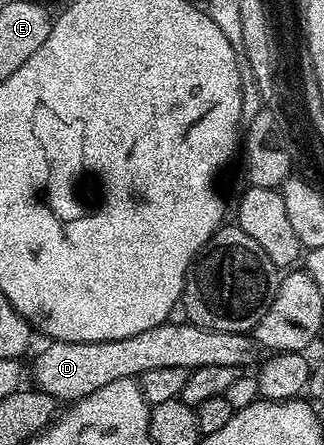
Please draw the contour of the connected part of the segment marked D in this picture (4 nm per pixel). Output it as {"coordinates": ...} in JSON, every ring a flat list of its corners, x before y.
{"coordinates":[[170,320,164,326,147,328,139,336,127,336,127,340,106,342,54,342,38,356,31,366,31,382,44,394,49,394,61,404,78,402,91,392,112,384,120,378,136,379,151,368,187,368,198,370,211,364,230,368,249,368,253,362,255,343,248,333,211,331,194,326,188,320]]}

